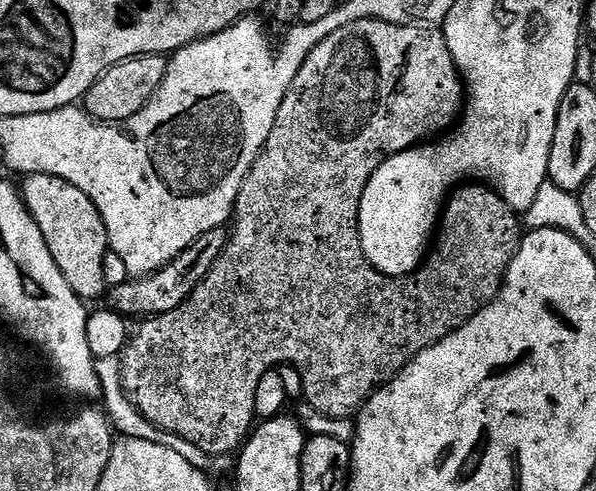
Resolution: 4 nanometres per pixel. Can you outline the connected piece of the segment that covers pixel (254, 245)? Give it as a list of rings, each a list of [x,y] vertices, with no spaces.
[[[367,19],[334,28],[330,33],[328,38],[323,38],[320,42],[318,39],[312,45],[309,56],[305,64],[301,64],[285,100],[281,100],[273,132],[269,132],[269,140],[265,140],[262,152],[245,176],[245,184],[241,184],[241,192],[235,201],[233,225],[229,230],[227,247],[221,252],[217,264],[213,264],[209,276],[201,280],[201,284],[195,289],[193,296],[185,300],[185,304],[173,308],[173,312],[156,314],[154,318],[140,321],[139,331],[136,334],[134,331],[128,337],[121,353],[123,389],[127,391],[127,399],[135,406],[135,410],[141,412],[141,416],[145,416],[145,420],[152,422],[158,430],[173,432],[173,436],[181,436],[189,440],[189,444],[197,444],[201,452],[212,456],[231,453],[234,455],[247,441],[257,422],[257,384],[261,384],[261,376],[265,376],[265,372],[280,366],[288,365],[298,372],[303,385],[303,398],[317,413],[335,420],[354,417],[369,395],[395,378],[425,348],[432,347],[435,342],[464,326],[474,314],[481,312],[481,308],[485,308],[496,298],[504,278],[507,277],[509,264],[519,250],[521,218],[517,211],[509,208],[509,204],[505,204],[505,200],[497,191],[482,184],[467,184],[456,189],[453,197],[446,203],[445,213],[441,218],[441,229],[434,239],[433,249],[414,274],[390,277],[373,268],[365,252],[359,254],[359,247],[362,246],[359,235],[361,196],[365,196],[365,188],[373,172],[377,172],[377,168],[381,168],[381,164],[385,164],[385,160],[389,160],[394,154],[411,150],[414,146],[450,131],[456,125],[465,105],[465,87],[447,47],[447,41],[443,39],[442,29],[432,28],[430,25],[398,26],[381,20]]]

